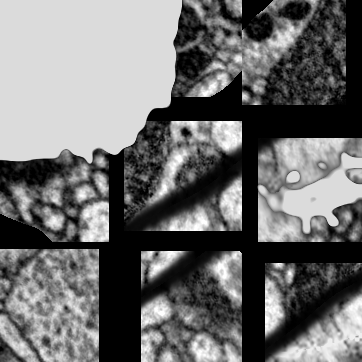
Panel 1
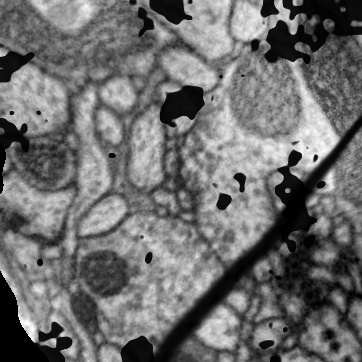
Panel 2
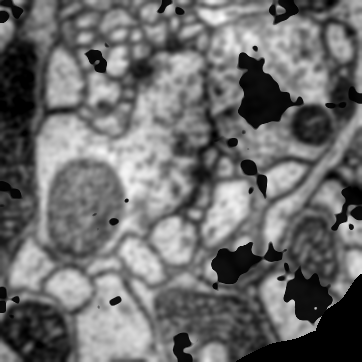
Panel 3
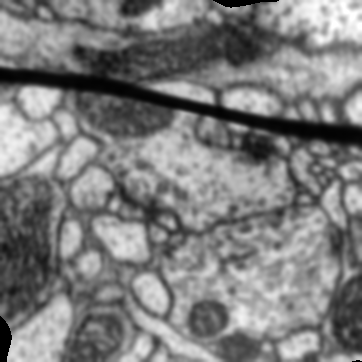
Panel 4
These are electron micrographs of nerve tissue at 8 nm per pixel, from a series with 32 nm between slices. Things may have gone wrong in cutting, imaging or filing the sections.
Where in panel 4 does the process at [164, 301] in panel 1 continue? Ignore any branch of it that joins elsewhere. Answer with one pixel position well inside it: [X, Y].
[82, 151]

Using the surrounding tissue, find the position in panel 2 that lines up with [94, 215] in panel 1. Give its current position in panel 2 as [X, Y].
[223, 320]

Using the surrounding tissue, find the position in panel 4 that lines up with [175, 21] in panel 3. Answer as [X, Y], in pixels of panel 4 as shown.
[317, 171]

